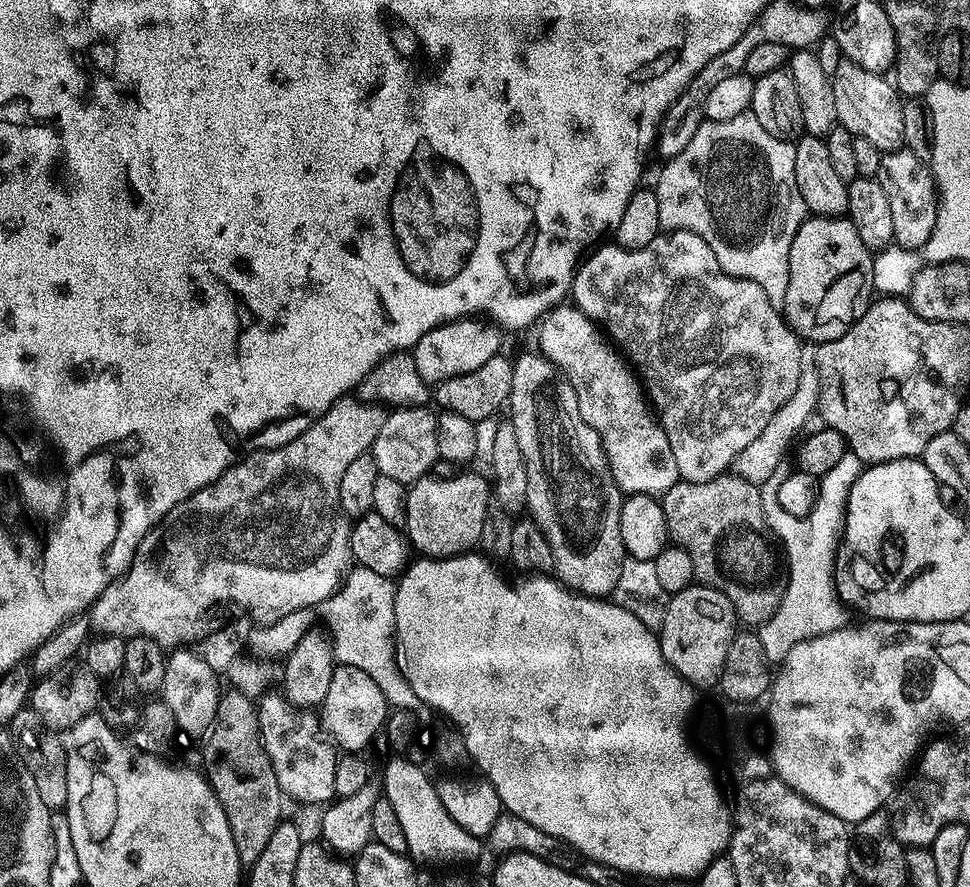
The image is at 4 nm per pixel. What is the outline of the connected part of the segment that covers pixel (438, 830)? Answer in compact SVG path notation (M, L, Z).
M408 758L392 759L396 760L390 761L384 772L382 794L388 799L390 806L394 806L394 810L398 813L398 822L402 825L402 834L406 834L407 855L417 861L429 860L432 864L452 864L455 860L478 859L480 856L480 844L482 848L481 837L471 836L462 826L458 826L458 822L454 822L454 818L450 818L446 806L442 806L442 798L438 798L434 780L431 780L418 765L404 760Z

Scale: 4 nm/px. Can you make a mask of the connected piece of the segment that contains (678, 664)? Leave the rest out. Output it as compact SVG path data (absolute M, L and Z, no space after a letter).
M699 582L681 592L671 593L666 618L658 631L660 649L679 676L697 689L717 687L726 653L738 631L738 617L730 598Z

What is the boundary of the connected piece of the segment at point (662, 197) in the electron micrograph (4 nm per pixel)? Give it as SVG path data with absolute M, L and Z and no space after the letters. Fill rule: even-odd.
M751 111L738 114L738 118L705 119L704 123L698 126L694 138L690 138L686 148L665 163L668 165L661 170L660 177L657 178L656 184L654 183L654 191L658 198L658 218L660 219L661 229L698 234L698 238L702 238L702 242L706 242L706 246L710 246L710 250L714 250L714 258L723 272L743 280L750 279L758 282L758 286L762 286L762 294L766 294L766 298L770 298L770 306L778 309L783 309L786 286L790 286L790 246L794 243L794 234L798 234L798 230L803 226L806 217L809 215L808 207L802 202L802 194L798 194L798 182L794 182L795 149L796 145L793 141L774 138L774 134L766 134L762 122L758 122L758 118L754 118Z

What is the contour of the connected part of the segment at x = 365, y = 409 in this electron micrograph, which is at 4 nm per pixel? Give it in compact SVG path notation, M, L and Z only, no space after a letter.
M351 395L343 396L326 414L322 414L312 423L305 432L298 434L290 442L286 442L281 448L266 448L262 452L249 452L236 463L229 466L213 484L207 484L202 490L198 490L190 498L186 498L181 504L176 504L174 510L170 510L157 524L142 538L138 550L132 559L132 565L124 572L119 580L106 586L99 598L93 602L90 609L90 628L93 633L101 636L145 636L165 650L176 650L181 647L184 635L188 632L188 624L195 622L199 616L204 616L215 604L237 604L239 611L247 615L253 625L273 624L278 618L286 618L286 614L294 614L294 610L303 608L315 609L323 600L330 599L340 585L344 583L344 577L350 571L352 558L352 534L350 531L349 517L345 516L340 508L338 498L338 486L342 482L342 474L354 458L365 455L371 449L374 438L378 438L378 430L382 430L386 412L379 404L363 404L361 400Z

